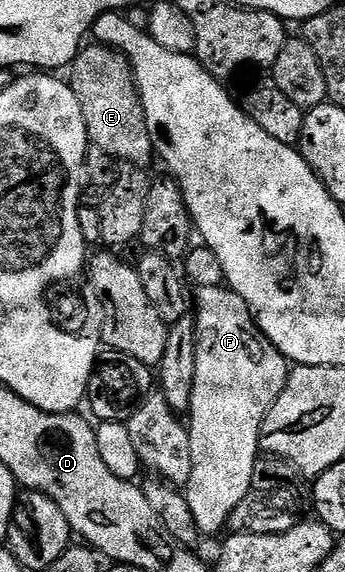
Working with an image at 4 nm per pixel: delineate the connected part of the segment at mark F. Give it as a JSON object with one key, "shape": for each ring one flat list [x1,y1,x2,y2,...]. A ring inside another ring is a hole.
{"shape":[[226,286,198,289,193,296,193,315,195,318,195,329,197,330,197,378,193,378,193,398,191,399,191,410,189,413,189,431,191,433,189,446,193,446,193,474,189,474,185,495,189,502,189,510,193,510,193,518,197,518,197,526,200,533,207,537,217,535,222,528,226,529,230,525,231,515,237,510,241,498,245,498,251,492,251,479,253,478,255,462,261,456,259,435,261,434,263,419,269,414,273,402,277,402,281,390,287,385,289,361,286,356,282,356,279,353,277,346,273,346,273,342,269,342,269,338,255,323,255,318,251,314,251,307,245,302,245,298,241,298]]}

